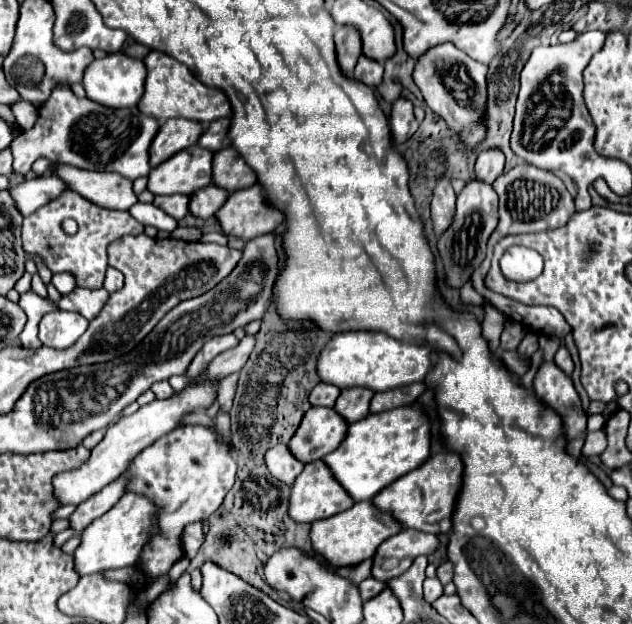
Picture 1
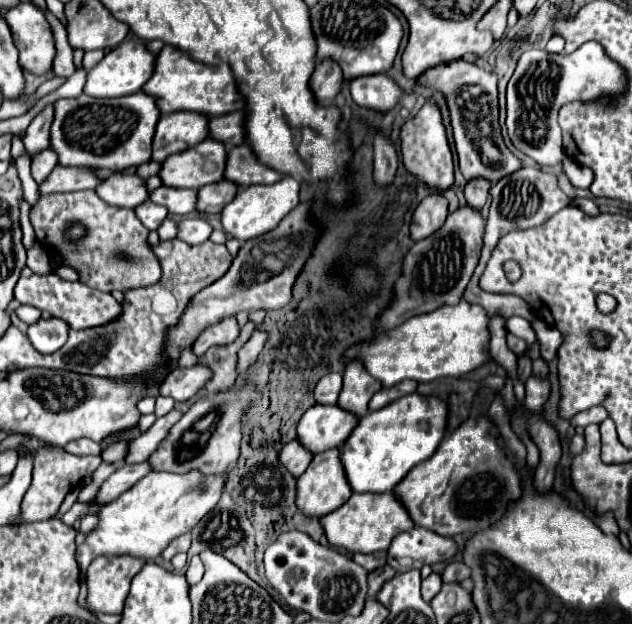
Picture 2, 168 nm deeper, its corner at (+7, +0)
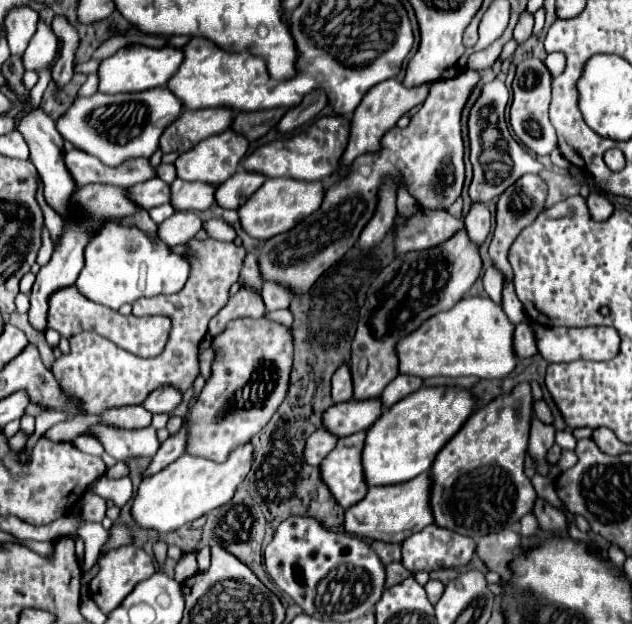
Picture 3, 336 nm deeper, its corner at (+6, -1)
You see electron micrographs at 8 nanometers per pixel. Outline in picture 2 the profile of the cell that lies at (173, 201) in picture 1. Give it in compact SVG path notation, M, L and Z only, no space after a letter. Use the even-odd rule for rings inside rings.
M158 187L156 191L152 191L150 199L154 203L160 203L164 207L168 207L170 215L182 217L188 215L192 211L196 211L196 199L198 199L198 191L196 189L174 189L174 187Z

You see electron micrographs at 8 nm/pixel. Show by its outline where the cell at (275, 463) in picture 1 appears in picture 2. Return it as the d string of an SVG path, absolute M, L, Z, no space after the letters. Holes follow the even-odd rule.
M296 439L296 441L290 441L290 443L284 447L284 451L282 451L282 455L280 455L280 461L292 471L292 475L300 477L300 475L308 469L308 465L312 463L312 457L314 457L314 453L312 453L310 449L306 449L306 447Z

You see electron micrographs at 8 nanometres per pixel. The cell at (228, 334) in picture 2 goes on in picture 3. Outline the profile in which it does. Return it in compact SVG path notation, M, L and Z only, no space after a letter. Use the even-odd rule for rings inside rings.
M239 290L227 304L225 308L221 308L221 312L209 322L209 334L215 338L217 334L221 334L227 324L231 320L237 320L237 318L261 318L265 314L265 306L263 306L263 300L259 296L255 296L253 292L249 290Z

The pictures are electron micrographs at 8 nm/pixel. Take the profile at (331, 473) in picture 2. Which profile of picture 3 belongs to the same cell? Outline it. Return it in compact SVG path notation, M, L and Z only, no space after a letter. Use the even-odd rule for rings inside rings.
M365 432L345 436L337 440L337 446L321 462L321 480L329 488L331 496L349 508L357 504L367 494L367 484L361 470L361 450L363 450Z

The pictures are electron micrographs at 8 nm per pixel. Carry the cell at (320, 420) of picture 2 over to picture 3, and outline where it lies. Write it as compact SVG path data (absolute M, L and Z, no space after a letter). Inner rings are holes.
M349 400L345 404L333 404L323 414L323 428L333 432L333 436L351 436L355 432L367 430L379 416L381 416L381 402L379 400Z

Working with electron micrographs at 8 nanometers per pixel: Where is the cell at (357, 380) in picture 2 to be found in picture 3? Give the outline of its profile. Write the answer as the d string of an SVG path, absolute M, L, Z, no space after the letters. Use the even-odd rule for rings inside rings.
M473 202L469 214L465 216L465 230L469 236L461 228L449 240L445 240L445 244L397 256L373 280L367 290L367 300L361 308L359 326L353 338L353 352L349 360L349 370L353 376L353 400L379 398L383 408L391 408L395 402L421 388L421 378L403 376L397 372L395 344L409 332L417 330L417 326L421 326L433 314L453 308L475 284L481 274L481 256L477 244L481 246L489 234L489 216L491 214L485 202Z

